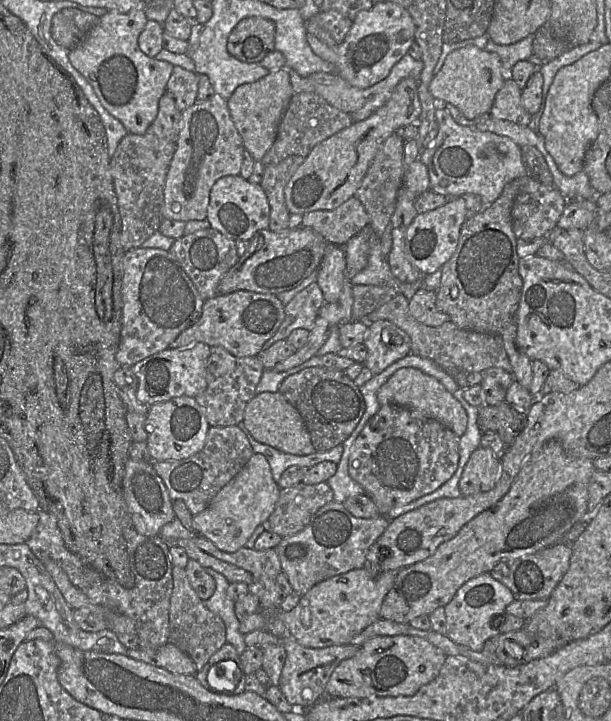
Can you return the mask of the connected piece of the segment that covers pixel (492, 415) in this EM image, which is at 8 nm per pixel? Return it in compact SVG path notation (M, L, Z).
M506 401L496 405L482 405L478 410L477 423L482 433L497 433L505 445L509 446L526 426L527 411Z

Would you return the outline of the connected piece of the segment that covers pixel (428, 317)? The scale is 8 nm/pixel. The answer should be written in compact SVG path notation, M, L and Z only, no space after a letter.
M420 288L409 300L409 313L418 322L427 326L441 326L450 317L437 309L436 291Z

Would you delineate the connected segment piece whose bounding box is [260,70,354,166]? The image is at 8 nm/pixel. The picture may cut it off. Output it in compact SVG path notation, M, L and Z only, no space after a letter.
M289 70L289 77L292 97L279 123L273 145L260 160L264 166L277 164L289 156L306 157L317 144L354 123L351 113L337 109L319 95L308 77L294 70Z

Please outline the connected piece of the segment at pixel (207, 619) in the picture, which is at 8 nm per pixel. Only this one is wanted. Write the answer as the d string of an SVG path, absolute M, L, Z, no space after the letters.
M173 566L173 590L169 608L169 640L171 644L189 655L197 671L226 643L226 627L223 620L210 611L191 587L185 568Z

